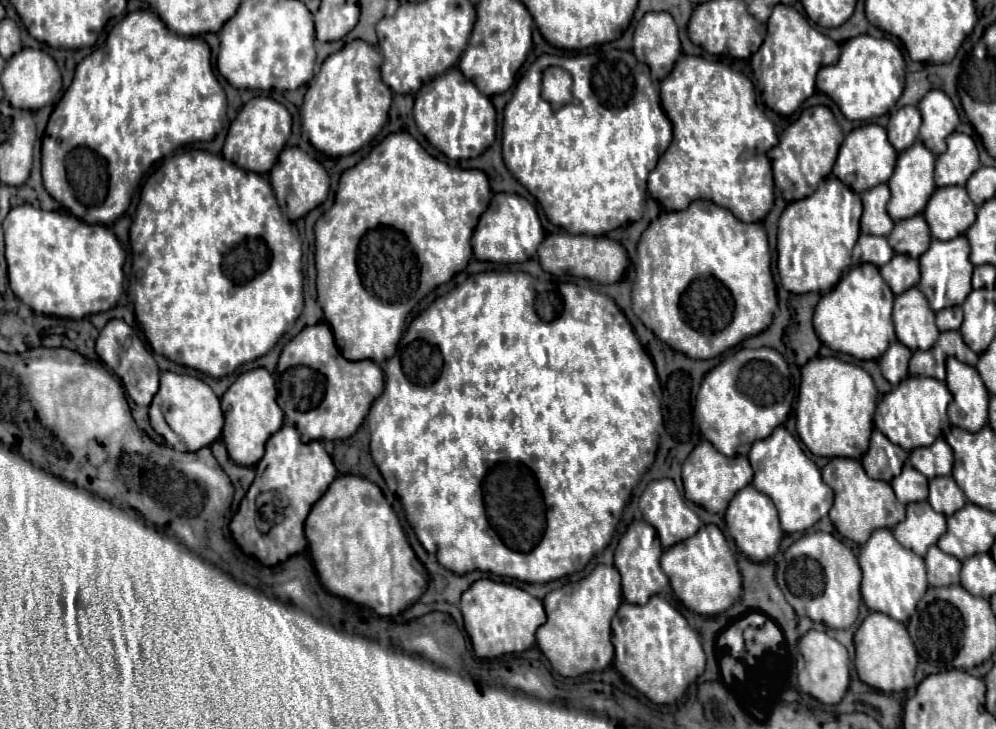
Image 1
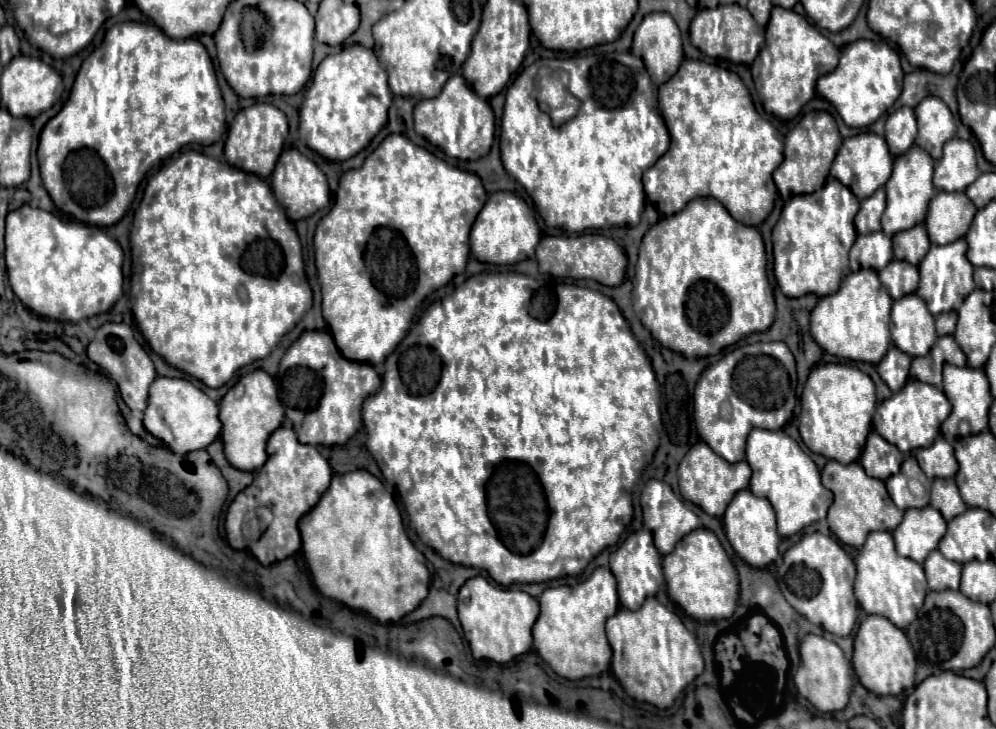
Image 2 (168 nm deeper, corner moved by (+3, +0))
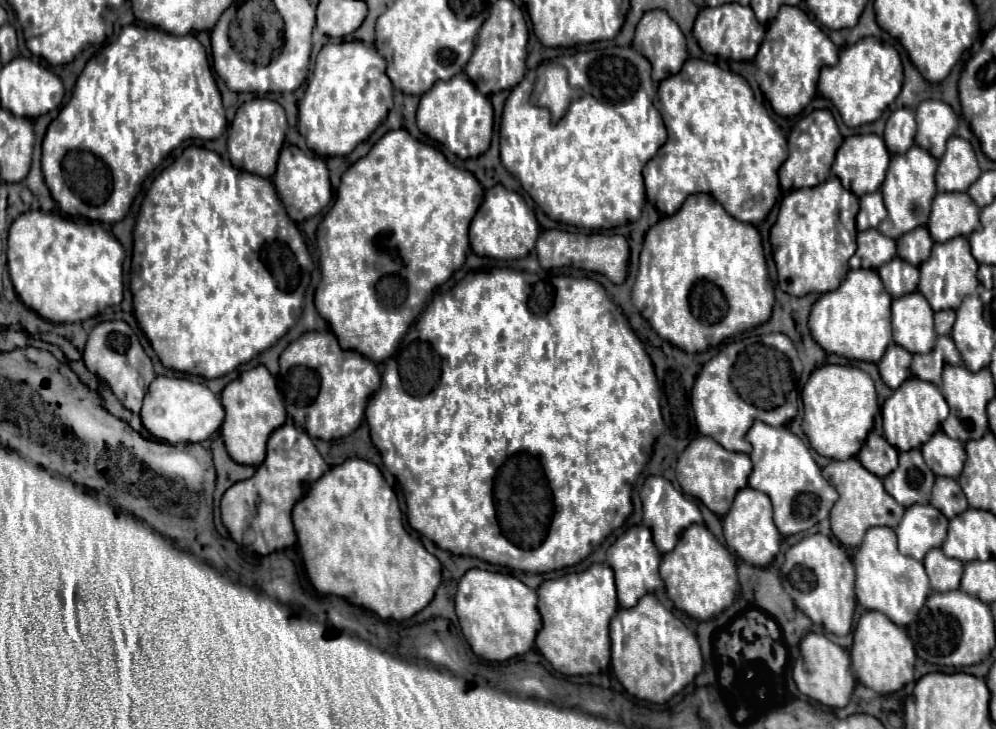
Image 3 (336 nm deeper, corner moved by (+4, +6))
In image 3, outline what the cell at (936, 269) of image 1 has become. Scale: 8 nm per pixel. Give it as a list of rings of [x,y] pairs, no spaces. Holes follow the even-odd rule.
[[[953,237],[945,243],[935,243],[931,249],[931,255],[927,261],[923,261],[921,269],[921,281],[919,281],[919,293],[931,301],[931,309],[957,309],[961,301],[979,285],[975,273],[977,273],[977,261],[971,257],[969,245],[965,237]]]

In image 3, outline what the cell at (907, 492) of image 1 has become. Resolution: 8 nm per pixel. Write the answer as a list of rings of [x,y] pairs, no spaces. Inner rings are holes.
[[[919,449],[899,453],[899,467],[883,477],[887,493],[895,497],[903,507],[915,503],[929,503],[935,475],[927,469]]]

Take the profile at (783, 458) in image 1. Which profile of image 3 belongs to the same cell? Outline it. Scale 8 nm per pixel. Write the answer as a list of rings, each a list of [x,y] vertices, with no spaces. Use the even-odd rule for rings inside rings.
[[[755,421],[747,433],[747,441],[753,445],[753,451],[749,453],[753,461],[749,487],[765,493],[771,499],[775,525],[783,535],[807,531],[829,513],[839,495],[835,487],[823,479],[809,447],[797,435],[785,427],[771,427],[763,421]]]

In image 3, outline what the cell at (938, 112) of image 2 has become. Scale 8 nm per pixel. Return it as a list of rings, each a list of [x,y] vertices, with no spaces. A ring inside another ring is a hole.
[[[927,99],[917,107],[917,135],[915,145],[927,149],[935,159],[939,159],[945,153],[947,139],[957,129],[957,115],[951,109],[951,105]]]

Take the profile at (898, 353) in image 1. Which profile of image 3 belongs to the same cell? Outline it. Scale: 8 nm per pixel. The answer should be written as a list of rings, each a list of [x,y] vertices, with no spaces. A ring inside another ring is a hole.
[[[895,343],[887,347],[883,359],[877,363],[881,379],[891,389],[897,389],[909,377],[909,365],[911,365],[911,353]]]

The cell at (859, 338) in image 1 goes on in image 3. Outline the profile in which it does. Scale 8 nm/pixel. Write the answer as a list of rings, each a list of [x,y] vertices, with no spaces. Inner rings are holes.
[[[851,269],[839,289],[823,293],[813,303],[809,315],[809,331],[827,353],[877,363],[891,343],[891,301],[893,299],[883,289],[877,271]]]

